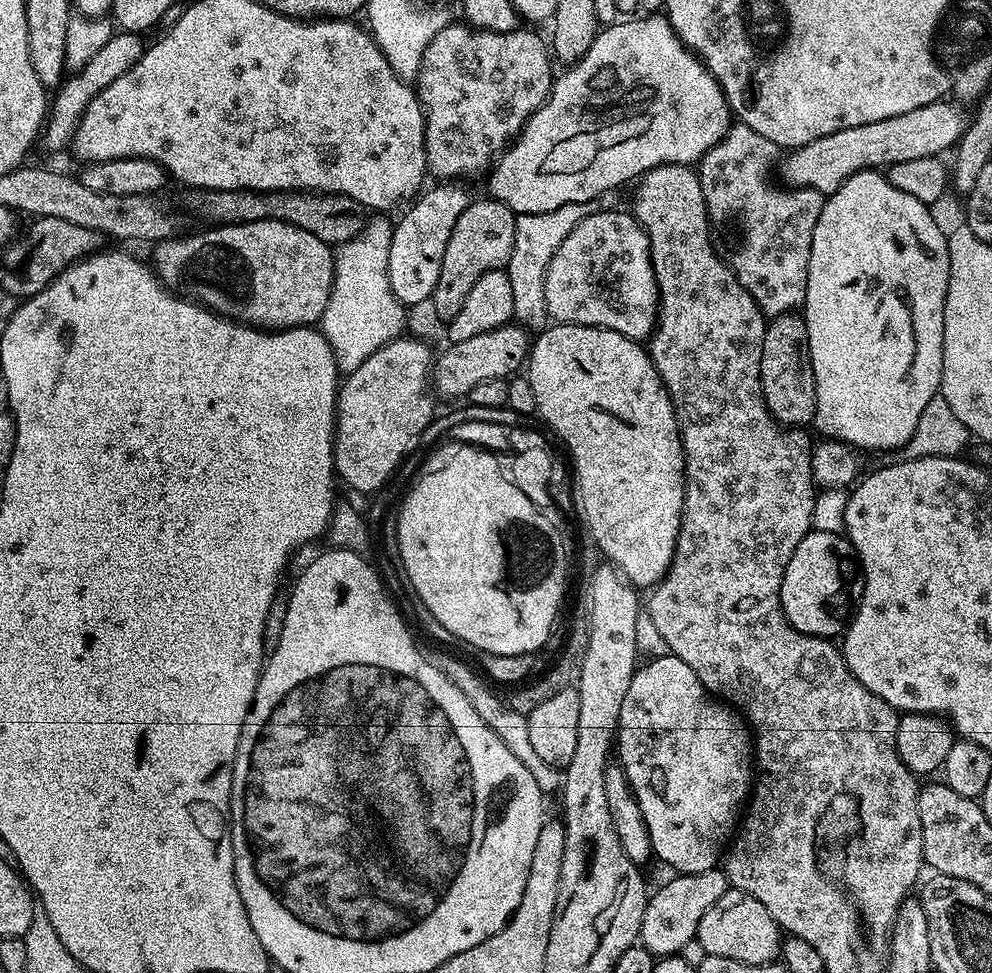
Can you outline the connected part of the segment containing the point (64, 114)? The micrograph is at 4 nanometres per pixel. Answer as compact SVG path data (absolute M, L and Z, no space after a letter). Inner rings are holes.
M117 31L80 72L71 73L64 83L55 89L50 100L50 111L42 129L42 144L44 140L45 146L52 152L60 152L71 145L72 137L75 136L76 128L80 124L80 116L86 110L86 106L90 106L92 99L102 94L102 90L106 90L106 86L110 86L114 78L122 78L126 70L130 70L138 63L146 47L144 39L143 35L135 32Z

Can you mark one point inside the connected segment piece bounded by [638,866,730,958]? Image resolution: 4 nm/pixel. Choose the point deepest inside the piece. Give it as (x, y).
(670, 920)

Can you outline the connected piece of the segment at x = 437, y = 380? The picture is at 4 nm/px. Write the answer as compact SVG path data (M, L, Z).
M509 322L500 328L486 330L486 334L478 334L475 338L466 338L466 342L449 343L444 353L439 353L432 370L432 380L437 393L444 396L467 397L474 386L482 382L490 382L490 378L508 380L517 375L525 367L530 351L529 329Z

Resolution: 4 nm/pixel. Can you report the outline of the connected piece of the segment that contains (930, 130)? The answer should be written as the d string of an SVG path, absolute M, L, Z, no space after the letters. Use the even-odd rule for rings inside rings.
M947 99L938 100L934 104L918 106L918 110L909 110L909 112L906 114L898 114L894 118L882 118L882 122L866 122L866 126L850 126L849 128L843 128L834 134L826 134L826 138L818 138L806 146L802 146L801 148L793 148L787 153L787 155L783 157L782 160L782 172L784 168L783 183L793 188L816 188L820 192L831 194L838 190L838 186L842 186L846 182L846 178L850 178L859 172L866 172L869 170L887 170L898 162L910 162L913 160L913 158L930 158L931 156L943 157L945 155L944 151L946 151L947 148L952 150L957 147L957 144L960 141L960 137L963 135L966 127L966 116L964 118L964 112L962 109L960 109L963 107L961 107L961 105L956 102L951 102L952 104L948 103L949 101Z

